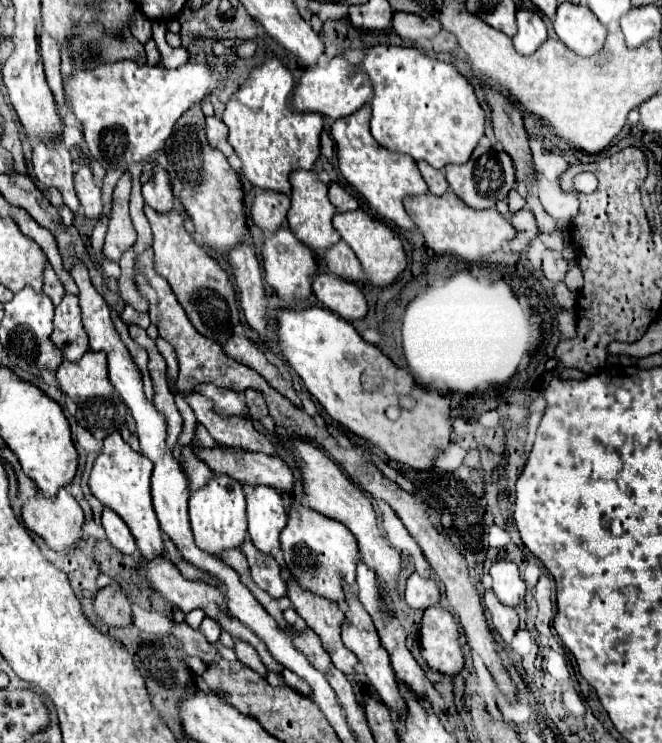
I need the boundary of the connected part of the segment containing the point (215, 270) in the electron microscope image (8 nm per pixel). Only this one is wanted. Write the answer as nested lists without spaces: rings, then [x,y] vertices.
[[[150,206],[144,208],[148,222],[154,234],[154,264],[156,272],[168,280],[172,292],[176,294],[178,302],[182,304],[188,320],[192,326],[206,338],[224,344],[232,338],[232,330],[240,324],[238,318],[238,300],[234,286],[226,274],[226,270],[214,260],[208,252],[204,252],[194,238],[186,232],[184,220],[178,212],[158,214]]]

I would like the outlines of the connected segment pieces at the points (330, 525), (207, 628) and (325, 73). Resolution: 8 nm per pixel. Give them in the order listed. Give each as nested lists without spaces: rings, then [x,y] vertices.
[[[294,504],[290,508],[288,524],[280,534],[280,546],[284,552],[286,568],[296,578],[302,590],[342,604],[344,584],[350,588],[356,586],[356,566],[360,562],[360,550],[352,532],[340,522],[326,518],[308,506]]]
[[[204,618],[202,620],[202,624],[200,624],[200,632],[206,636],[206,640],[208,642],[216,642],[218,638],[220,638],[220,632],[222,632],[222,628],[212,620],[212,618]]]
[[[334,56],[326,66],[316,66],[302,74],[292,102],[300,112],[318,112],[326,118],[338,120],[354,114],[370,100],[372,100],[372,82],[368,74],[364,74],[358,64],[348,62],[344,56]]]

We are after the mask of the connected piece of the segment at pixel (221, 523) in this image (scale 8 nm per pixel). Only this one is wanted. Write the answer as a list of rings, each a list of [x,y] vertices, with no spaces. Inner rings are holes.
[[[218,474],[212,482],[208,482],[204,488],[190,494],[188,500],[190,508],[190,524],[194,532],[196,546],[220,554],[226,548],[238,548],[246,538],[246,500],[242,494],[242,484],[234,478],[228,478],[226,474]]]

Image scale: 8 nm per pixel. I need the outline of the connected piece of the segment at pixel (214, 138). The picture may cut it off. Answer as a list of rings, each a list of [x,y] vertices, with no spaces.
[[[206,118],[206,138],[212,144],[212,148],[218,148],[220,152],[224,152],[226,156],[232,156],[234,150],[228,144],[228,128],[222,120],[218,118]]]

